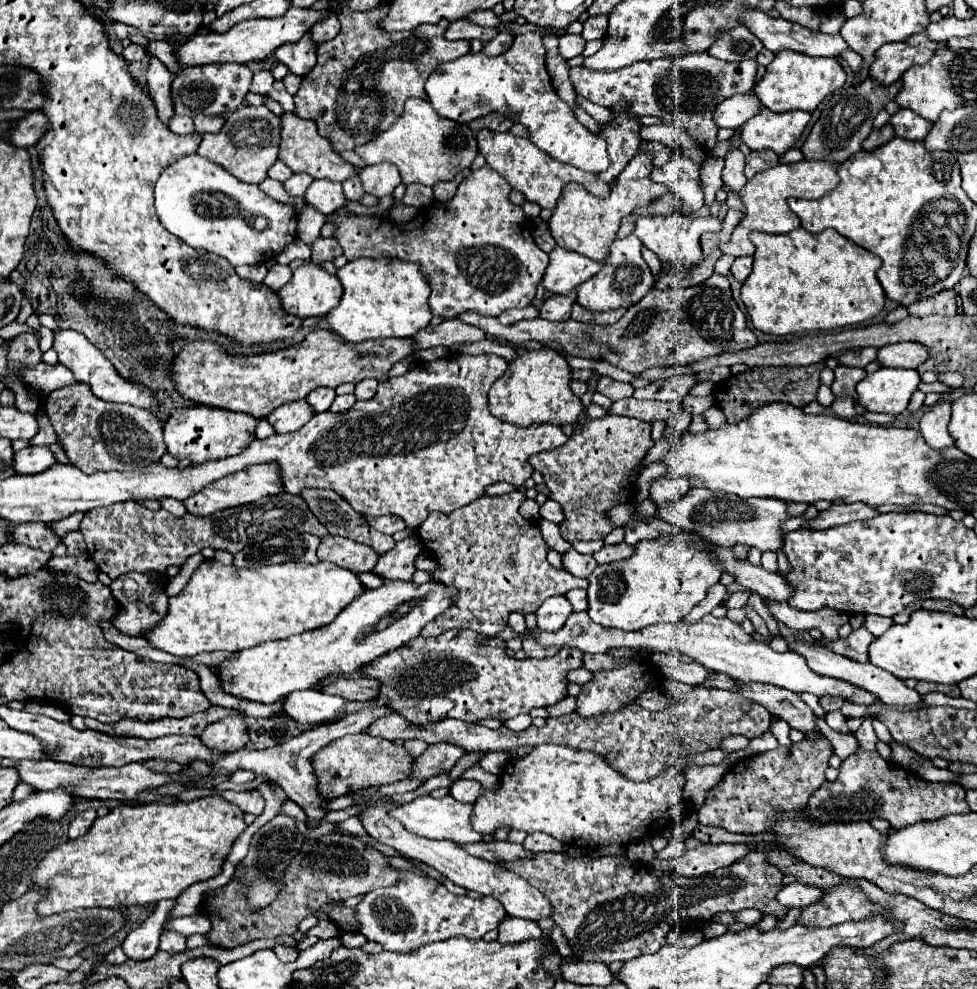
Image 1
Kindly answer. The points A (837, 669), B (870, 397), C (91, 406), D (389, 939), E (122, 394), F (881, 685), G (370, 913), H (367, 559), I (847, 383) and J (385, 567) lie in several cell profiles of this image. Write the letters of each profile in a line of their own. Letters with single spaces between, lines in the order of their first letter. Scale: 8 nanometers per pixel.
A F
B
C
D G
E
H
I
J

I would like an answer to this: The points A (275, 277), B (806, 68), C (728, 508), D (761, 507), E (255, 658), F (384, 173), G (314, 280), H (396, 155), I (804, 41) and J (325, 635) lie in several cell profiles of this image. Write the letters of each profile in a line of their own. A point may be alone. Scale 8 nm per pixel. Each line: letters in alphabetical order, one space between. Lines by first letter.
A
B
C D
E J
F
G
H
I

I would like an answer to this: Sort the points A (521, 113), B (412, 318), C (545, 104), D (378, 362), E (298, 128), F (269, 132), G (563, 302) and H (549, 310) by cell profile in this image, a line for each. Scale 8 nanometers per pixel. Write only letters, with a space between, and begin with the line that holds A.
A C
B
D
E
F
G H

